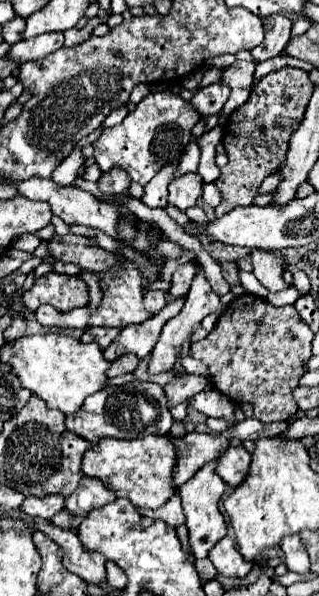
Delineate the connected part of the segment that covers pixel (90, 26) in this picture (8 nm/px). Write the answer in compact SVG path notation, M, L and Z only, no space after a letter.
M96 16L96 19L91 19L81 29L72 28L64 32L64 46L71 47L87 40L91 35L93 29L102 23L102 20Z

